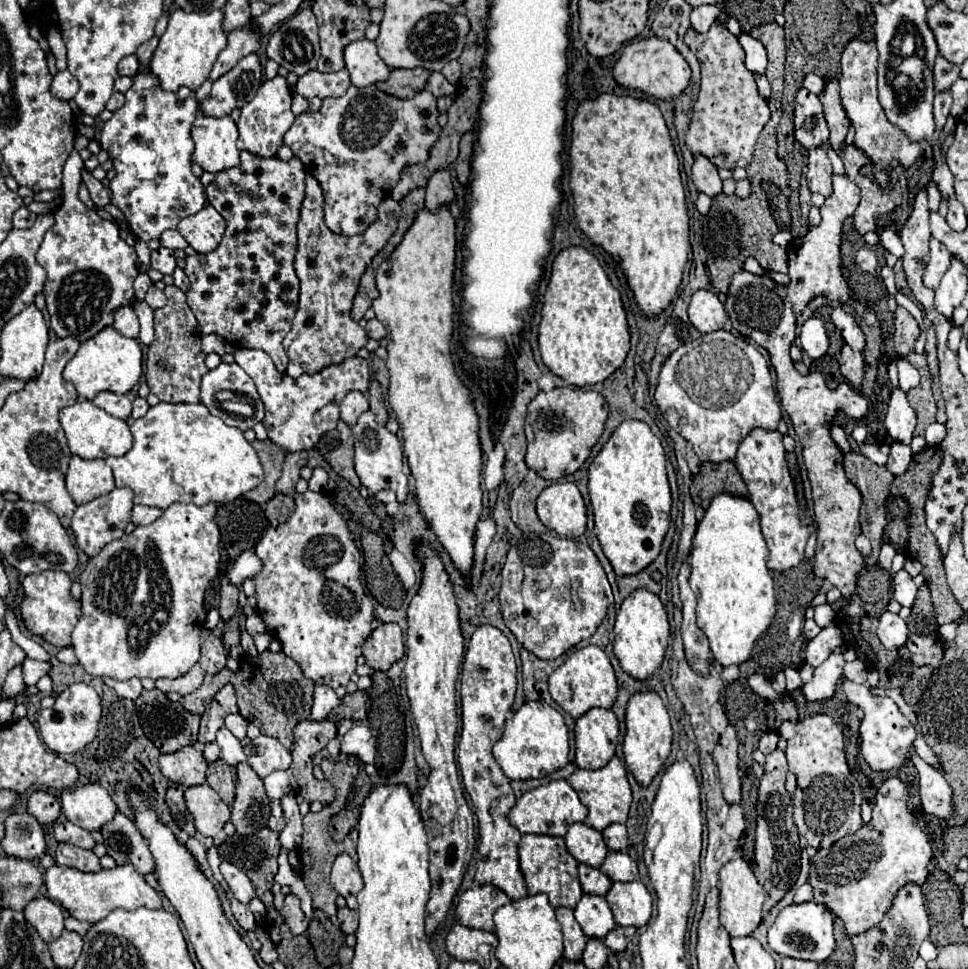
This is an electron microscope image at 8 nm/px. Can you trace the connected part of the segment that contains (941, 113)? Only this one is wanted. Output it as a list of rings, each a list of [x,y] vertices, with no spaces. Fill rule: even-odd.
[[[950,89],[946,93],[936,93],[934,99],[934,119],[936,119],[936,131],[940,131],[946,123],[946,117],[950,113],[950,105],[952,105],[952,93]]]

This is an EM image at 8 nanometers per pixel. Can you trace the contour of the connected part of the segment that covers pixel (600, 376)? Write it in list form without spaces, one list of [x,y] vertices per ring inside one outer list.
[[[572,245],[560,251],[552,263],[538,327],[538,349],[542,363],[554,375],[579,388],[604,381],[626,359],[630,331],[620,293],[608,281],[598,259],[584,247]]]

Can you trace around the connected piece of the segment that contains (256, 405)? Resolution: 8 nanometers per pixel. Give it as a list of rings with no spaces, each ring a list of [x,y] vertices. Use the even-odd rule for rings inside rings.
[[[220,363],[216,369],[208,371],[204,377],[202,377],[202,385],[200,385],[200,401],[208,407],[208,411],[216,417],[220,417],[226,425],[232,425],[232,427],[238,427],[242,431],[254,427],[258,421],[262,421],[264,417],[264,405],[260,401],[260,395],[250,379],[250,375],[236,363]],[[228,401],[234,401],[234,403],[248,403],[252,407],[252,413],[250,415],[240,415],[240,413],[234,413],[234,411],[228,411],[224,407],[224,403]]]

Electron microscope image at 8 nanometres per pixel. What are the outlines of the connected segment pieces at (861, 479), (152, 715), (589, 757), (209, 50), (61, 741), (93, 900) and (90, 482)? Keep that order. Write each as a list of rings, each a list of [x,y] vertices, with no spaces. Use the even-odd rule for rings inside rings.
[[[846,453],[844,455],[844,471],[846,477],[860,489],[862,493],[862,511],[860,511],[860,525],[862,525],[862,533],[870,539],[872,543],[872,557],[866,559],[866,565],[874,565],[878,561],[878,551],[880,551],[880,539],[886,527],[886,497],[890,493],[890,485],[894,481],[894,475],[890,471],[886,471],[886,467],[872,463],[868,457],[864,457],[862,453]]]
[[[158,689],[154,691],[142,691],[140,697],[136,699],[136,713],[142,725],[142,731],[146,737],[162,751],[162,753],[174,753],[186,745],[194,745],[198,737],[198,723],[200,715],[194,715],[186,711],[180,703],[172,703],[166,699],[166,695]]]
[[[590,709],[576,721],[576,765],[580,769],[602,769],[616,751],[618,719],[610,709]]]
[[[176,9],[170,19],[160,43],[152,55],[150,71],[158,77],[164,91],[178,91],[178,87],[198,89],[210,75],[210,69],[222,49],[226,49],[226,33],[222,31],[222,11],[212,11],[208,15],[186,13]]]
[[[74,683],[68,689],[64,689],[54,707],[44,709],[38,717],[38,729],[44,739],[44,743],[58,755],[68,755],[84,749],[98,733],[98,723],[102,717],[102,701],[94,687],[86,683]]]
[[[52,865],[50,869],[46,869],[44,881],[46,881],[48,895],[52,899],[58,899],[62,903],[62,907],[74,919],[88,921],[92,925],[102,921],[114,909],[134,911],[138,907],[146,907],[146,909],[162,907],[160,895],[144,881],[144,877],[140,873],[136,873],[136,869],[132,865],[124,865],[124,867],[116,867],[116,869],[102,869],[98,873],[82,873],[78,869]]]
[[[72,455],[66,473],[66,489],[76,505],[88,503],[114,489],[112,469],[104,459],[80,459]]]

